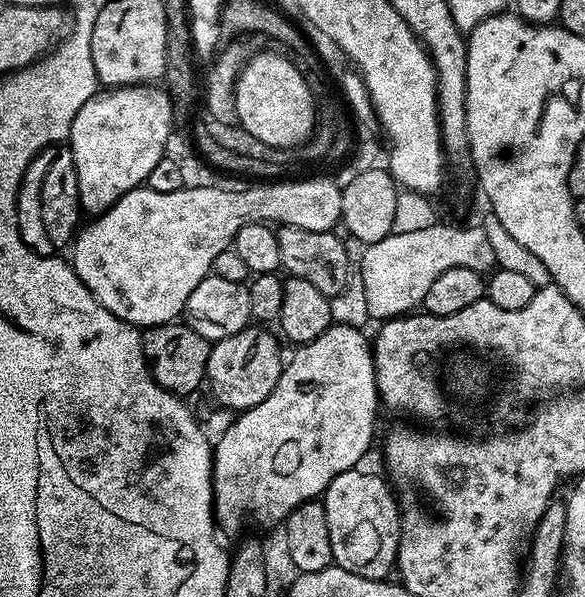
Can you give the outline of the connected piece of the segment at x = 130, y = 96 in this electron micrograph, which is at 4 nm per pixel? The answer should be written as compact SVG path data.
M129 84L122 88L108 88L90 97L74 118L70 137L74 166L78 170L81 209L85 213L92 212L88 214L99 214L114 206L118 198L130 190L141 187L147 181L150 170L154 170L164 157L173 129L172 102L163 87Z

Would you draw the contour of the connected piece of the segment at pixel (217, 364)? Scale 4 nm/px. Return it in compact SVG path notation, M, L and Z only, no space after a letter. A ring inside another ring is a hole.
M249 326L237 336L222 338L212 344L206 384L212 387L217 402L224 408L233 408L233 413L239 414L245 408L258 406L258 402L262 402L262 398L270 398L270 390L278 386L286 360L283 355L280 357L281 341L277 333L267 332L264 328L267 327Z

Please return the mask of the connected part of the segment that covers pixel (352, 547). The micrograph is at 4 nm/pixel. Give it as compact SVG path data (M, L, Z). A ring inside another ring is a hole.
M355 468L344 471L334 478L323 494L322 503L330 529L330 550L335 567L350 570L350 574L358 574L358 578L383 580L389 575L387 572L391 573L396 566L401 511L391 485L385 479L383 481L380 477L361 470Z

